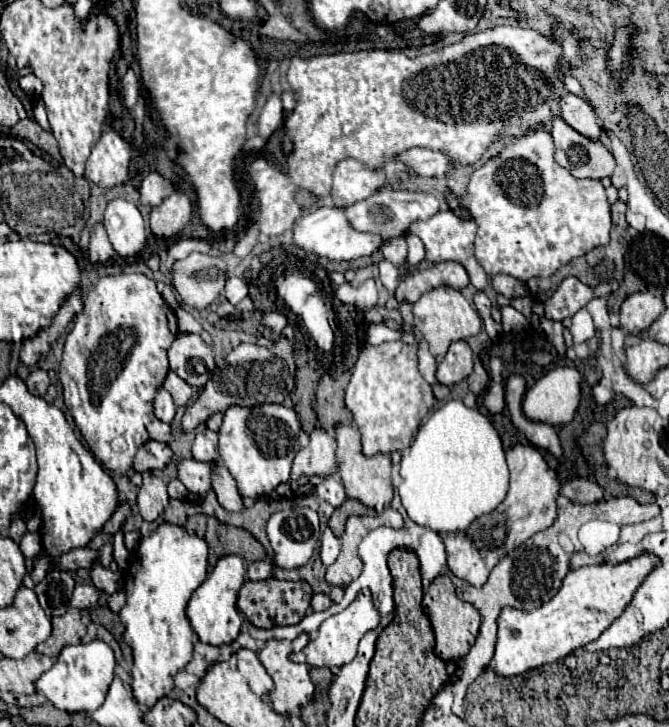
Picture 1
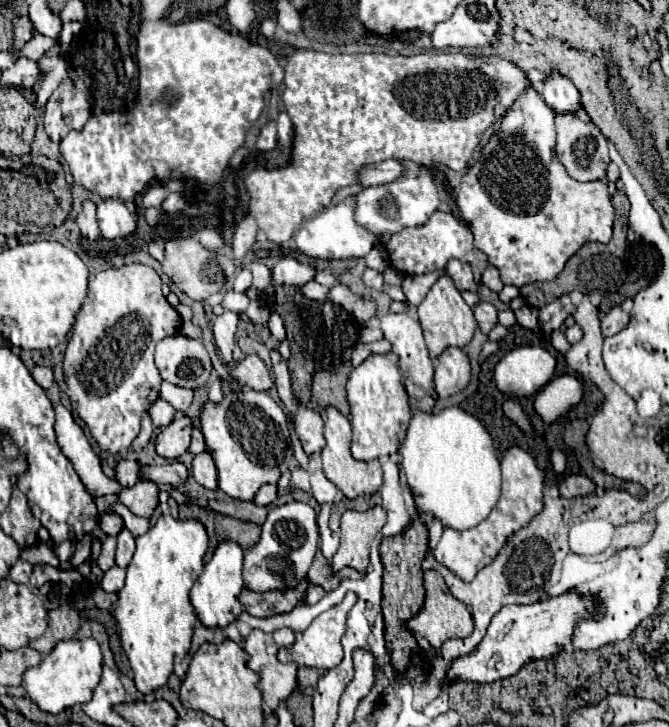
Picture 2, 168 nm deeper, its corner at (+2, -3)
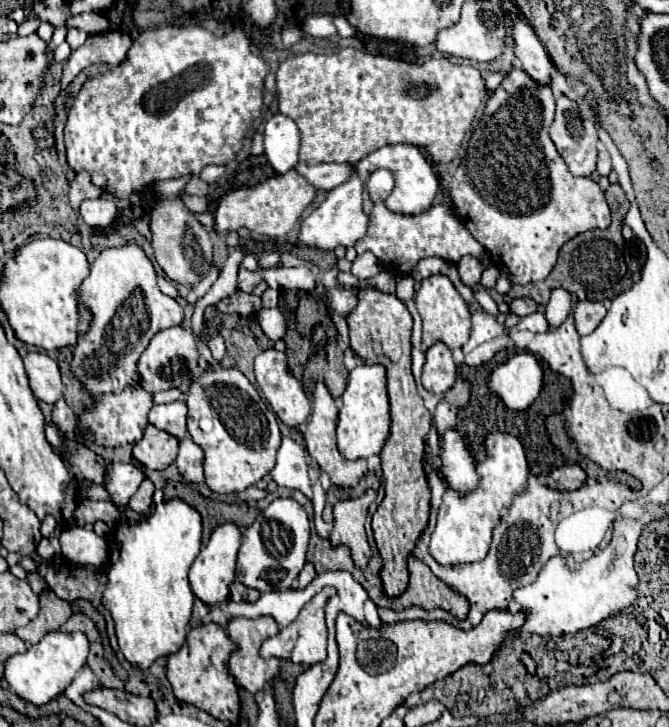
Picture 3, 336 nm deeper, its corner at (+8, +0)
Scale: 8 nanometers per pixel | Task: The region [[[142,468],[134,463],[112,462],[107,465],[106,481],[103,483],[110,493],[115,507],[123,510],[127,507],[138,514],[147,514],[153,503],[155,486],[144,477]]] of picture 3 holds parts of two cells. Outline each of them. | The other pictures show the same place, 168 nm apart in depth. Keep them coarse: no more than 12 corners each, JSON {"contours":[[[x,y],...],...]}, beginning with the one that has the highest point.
{"contours":[[[134,463],[107,465],[106,481],[115,507],[127,508],[144,481]],[[148,478],[130,497],[127,507],[147,514],[155,486]]]}

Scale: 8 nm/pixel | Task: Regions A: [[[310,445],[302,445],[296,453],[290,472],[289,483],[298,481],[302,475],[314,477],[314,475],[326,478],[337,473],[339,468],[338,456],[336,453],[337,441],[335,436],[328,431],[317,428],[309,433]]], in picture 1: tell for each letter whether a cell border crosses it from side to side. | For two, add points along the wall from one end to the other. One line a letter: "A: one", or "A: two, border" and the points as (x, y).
A: one

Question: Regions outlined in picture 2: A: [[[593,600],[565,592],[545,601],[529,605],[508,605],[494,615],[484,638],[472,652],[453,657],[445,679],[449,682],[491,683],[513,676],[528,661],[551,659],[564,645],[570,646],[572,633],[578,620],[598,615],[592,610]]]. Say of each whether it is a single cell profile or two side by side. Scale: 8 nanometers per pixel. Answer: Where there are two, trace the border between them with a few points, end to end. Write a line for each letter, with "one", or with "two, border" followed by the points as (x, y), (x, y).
A: one

